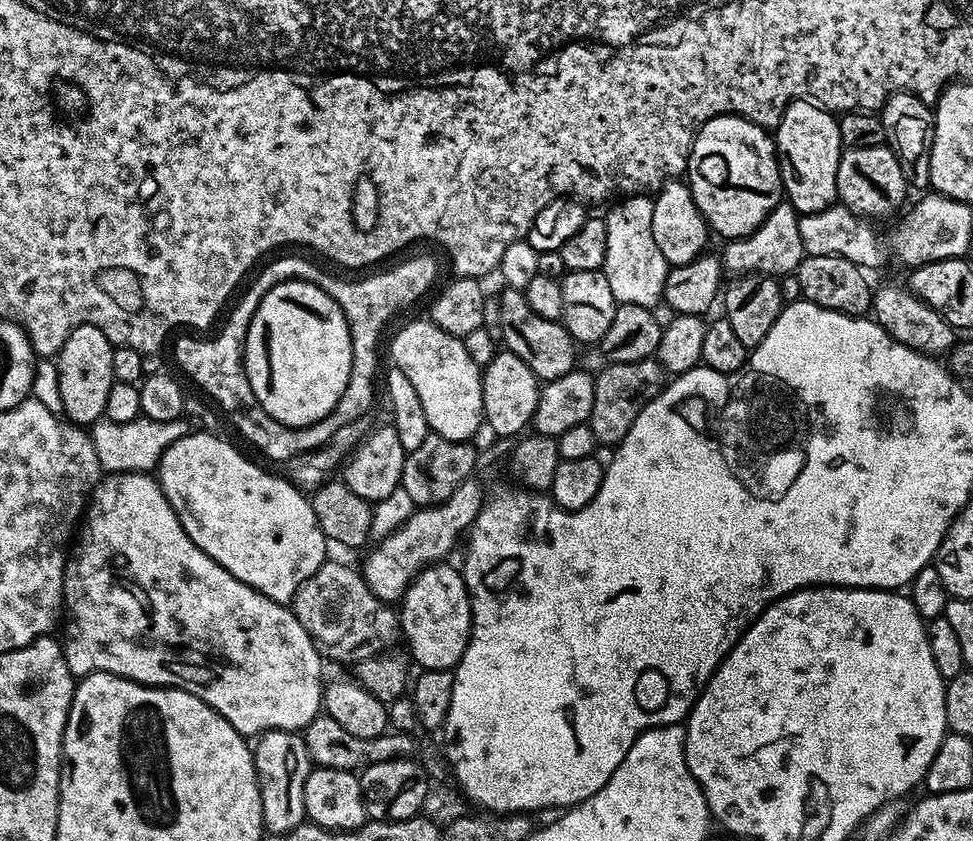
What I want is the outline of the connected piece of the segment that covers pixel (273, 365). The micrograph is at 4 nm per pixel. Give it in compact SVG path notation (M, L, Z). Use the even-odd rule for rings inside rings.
M284 280L263 296L254 310L242 355L259 411L291 428L326 418L350 382L352 343L346 318L326 290L305 280Z

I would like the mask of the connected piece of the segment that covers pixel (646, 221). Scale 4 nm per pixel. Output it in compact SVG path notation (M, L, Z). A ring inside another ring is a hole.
M651 195L625 196L606 213L606 262L603 271L620 304L655 309L664 299L670 271L668 259L654 242L654 200Z

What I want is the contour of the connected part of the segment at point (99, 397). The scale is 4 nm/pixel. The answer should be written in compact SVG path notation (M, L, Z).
M83 324L66 338L62 350L55 357L58 390L64 407L63 415L77 426L91 426L103 417L106 394L110 394L112 378L112 349L114 345L98 330L98 326Z

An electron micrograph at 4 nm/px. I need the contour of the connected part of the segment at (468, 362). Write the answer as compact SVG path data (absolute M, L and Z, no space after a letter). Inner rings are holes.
M431 319L412 320L405 328L396 332L392 340L392 361L391 363L406 378L410 378L418 399L422 402L422 410L426 413L426 422L429 429L435 435L451 440L471 441L472 435L484 424L484 407L482 406L482 369L476 365L474 358L466 354L466 346L463 339L451 336L442 330Z

